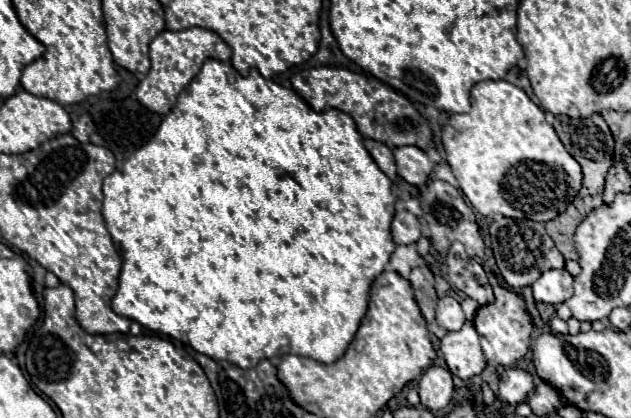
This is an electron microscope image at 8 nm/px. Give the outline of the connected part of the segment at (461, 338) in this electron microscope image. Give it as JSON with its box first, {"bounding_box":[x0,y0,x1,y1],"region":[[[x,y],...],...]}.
{"bounding_box":[440,320,486,380],"region":[[[466,320],[460,330],[446,332],[440,340],[440,352],[448,364],[448,370],[462,380],[478,376],[486,366],[480,350],[480,338],[470,320]]]}

